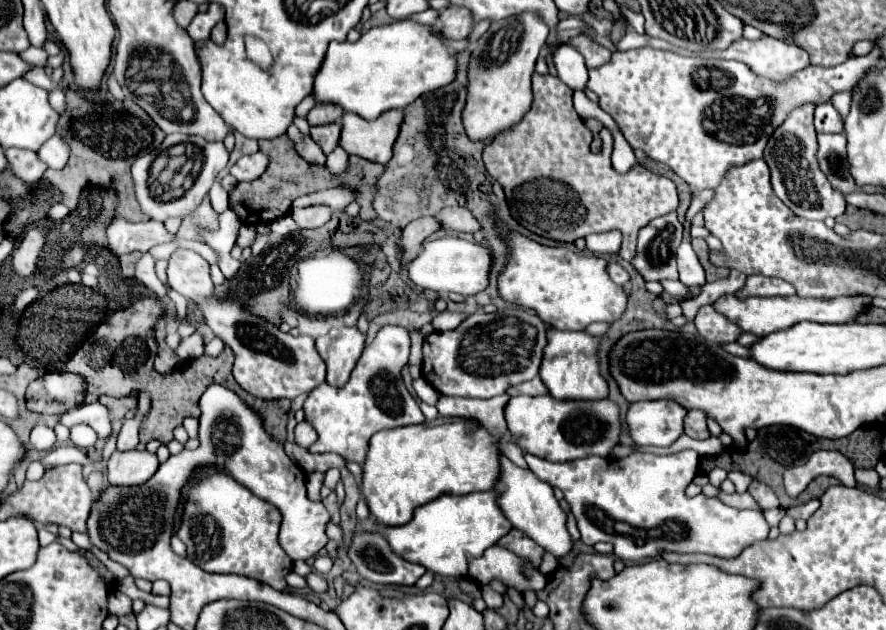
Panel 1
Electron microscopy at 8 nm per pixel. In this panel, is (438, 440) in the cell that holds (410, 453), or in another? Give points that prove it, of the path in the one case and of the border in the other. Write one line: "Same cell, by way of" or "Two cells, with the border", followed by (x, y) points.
Same cell, by way of (422, 439)

